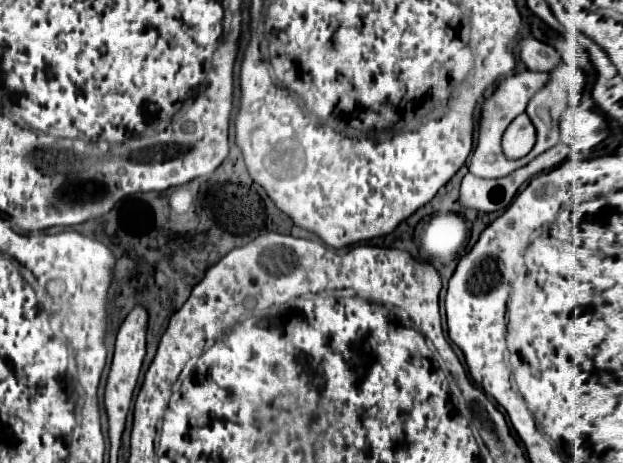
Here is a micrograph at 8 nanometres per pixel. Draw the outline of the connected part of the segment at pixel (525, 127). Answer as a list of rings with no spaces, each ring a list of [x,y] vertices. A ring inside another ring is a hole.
[[[521,113],[513,123],[505,129],[503,135],[503,153],[507,159],[525,157],[535,145],[535,127],[525,113]]]

